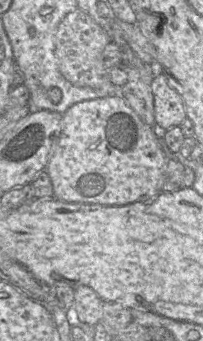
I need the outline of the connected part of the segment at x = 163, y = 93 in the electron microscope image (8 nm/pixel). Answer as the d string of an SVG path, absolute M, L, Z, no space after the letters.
M155 72L152 84L156 130L166 131L180 126L187 117L180 94L169 86L166 76Z

